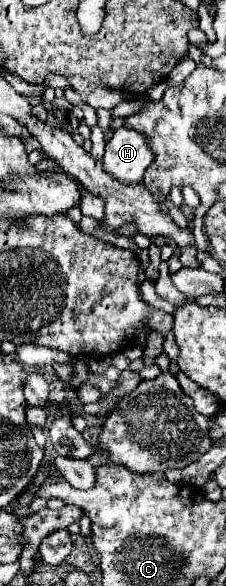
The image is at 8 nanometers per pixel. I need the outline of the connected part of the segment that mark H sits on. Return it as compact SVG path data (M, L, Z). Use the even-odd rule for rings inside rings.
M120 127L106 143L104 169L122 183L140 183L144 171L154 161L146 135Z

